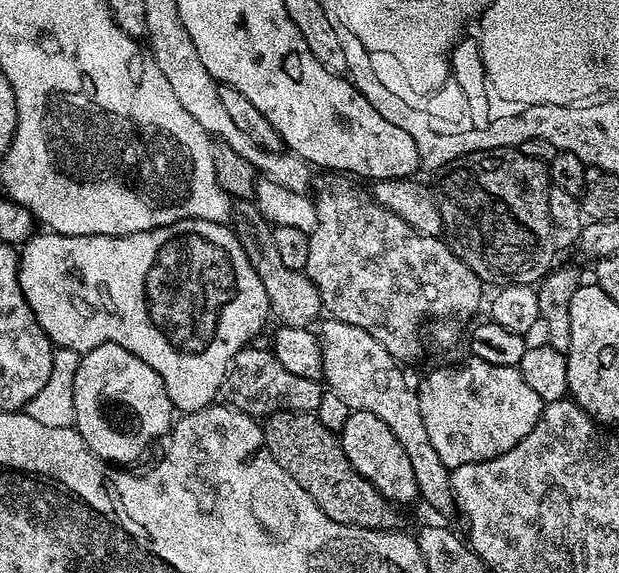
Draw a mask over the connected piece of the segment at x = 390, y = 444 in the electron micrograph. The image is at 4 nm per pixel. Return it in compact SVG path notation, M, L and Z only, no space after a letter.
M351 411L350 417L344 422L340 439L348 462L352 462L354 469L365 480L372 482L372 486L376 486L385 500L395 506L403 506L402 504L410 504L419 499L416 477L403 447L376 414Z

